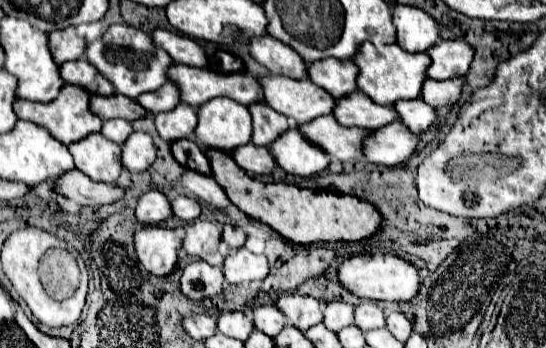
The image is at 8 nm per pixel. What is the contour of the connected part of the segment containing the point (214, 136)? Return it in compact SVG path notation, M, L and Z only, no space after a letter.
M217 97L199 107L193 133L203 147L229 153L251 141L251 115L245 105L229 97Z

